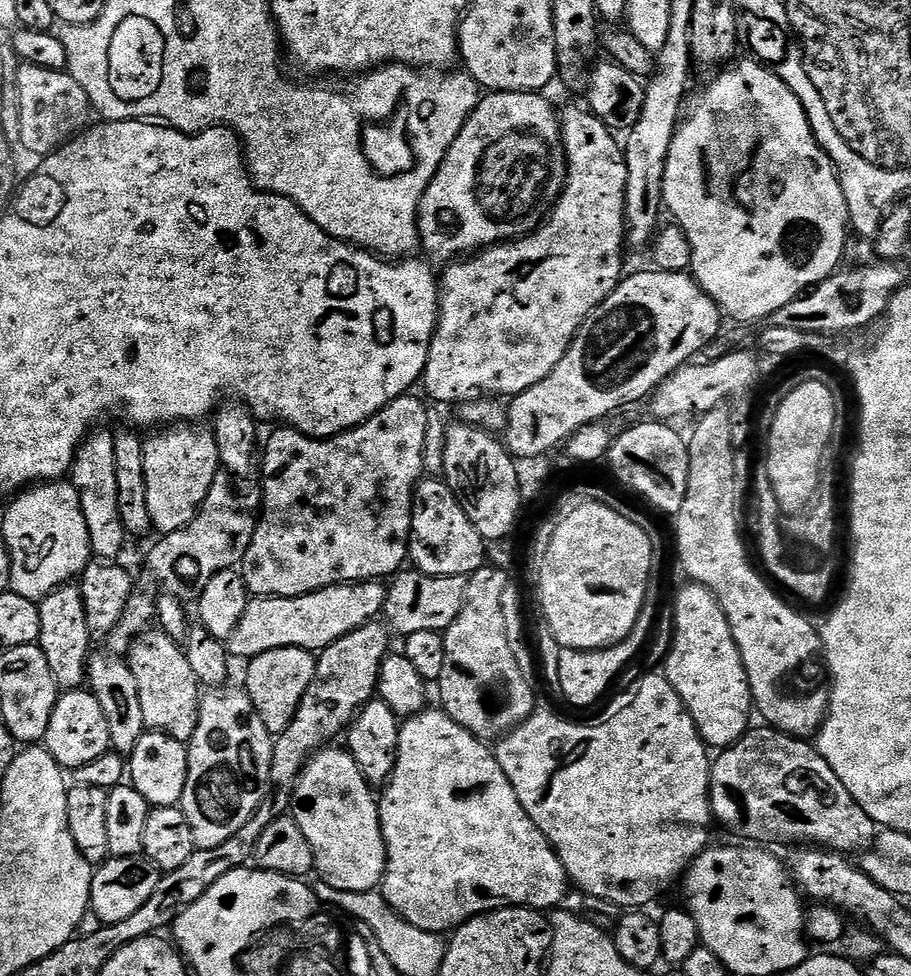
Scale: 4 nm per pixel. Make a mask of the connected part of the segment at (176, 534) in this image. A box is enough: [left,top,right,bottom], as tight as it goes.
[148,474,262,602]

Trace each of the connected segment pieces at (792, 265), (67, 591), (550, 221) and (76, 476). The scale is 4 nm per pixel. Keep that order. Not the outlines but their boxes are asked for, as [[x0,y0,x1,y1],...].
[[662,59,850,321],[38,582,94,690],[422,107,626,406],[70,431,126,562]]

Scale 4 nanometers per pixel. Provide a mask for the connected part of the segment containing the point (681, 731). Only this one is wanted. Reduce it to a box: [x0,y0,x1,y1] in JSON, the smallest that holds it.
[494,675,714,910]

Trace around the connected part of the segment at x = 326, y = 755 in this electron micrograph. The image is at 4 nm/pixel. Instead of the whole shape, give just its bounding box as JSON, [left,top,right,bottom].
[290,746,388,892]

